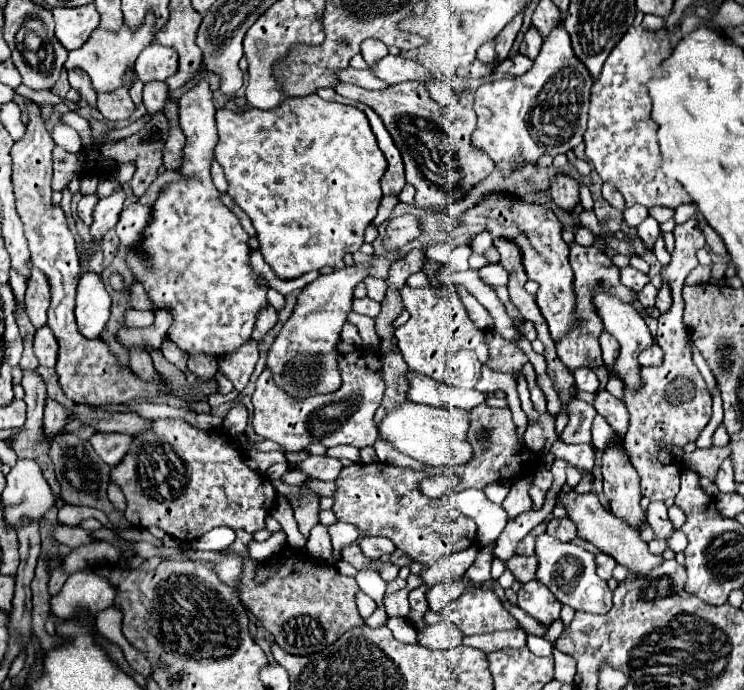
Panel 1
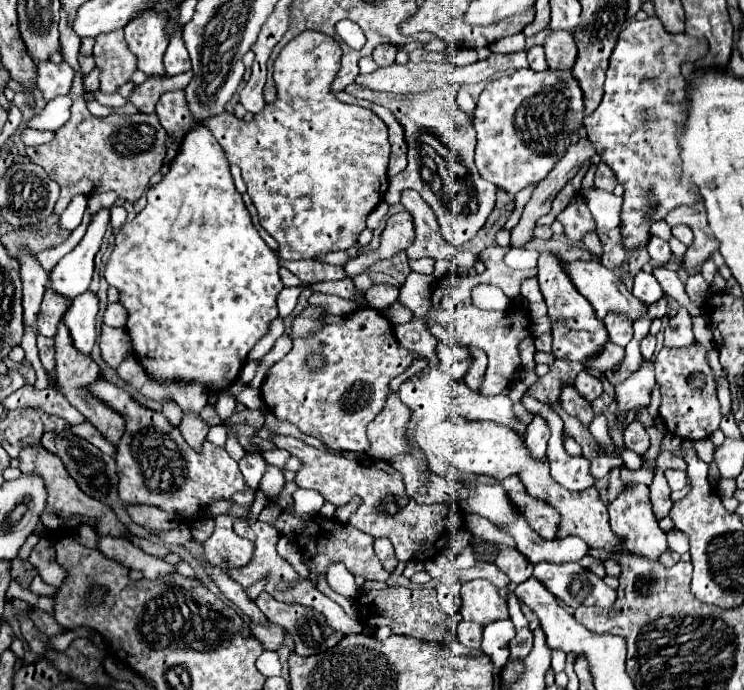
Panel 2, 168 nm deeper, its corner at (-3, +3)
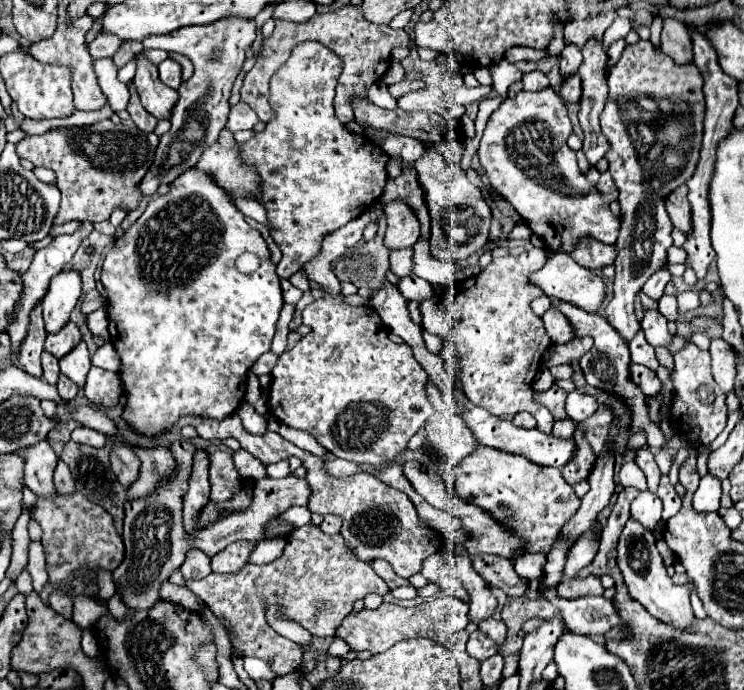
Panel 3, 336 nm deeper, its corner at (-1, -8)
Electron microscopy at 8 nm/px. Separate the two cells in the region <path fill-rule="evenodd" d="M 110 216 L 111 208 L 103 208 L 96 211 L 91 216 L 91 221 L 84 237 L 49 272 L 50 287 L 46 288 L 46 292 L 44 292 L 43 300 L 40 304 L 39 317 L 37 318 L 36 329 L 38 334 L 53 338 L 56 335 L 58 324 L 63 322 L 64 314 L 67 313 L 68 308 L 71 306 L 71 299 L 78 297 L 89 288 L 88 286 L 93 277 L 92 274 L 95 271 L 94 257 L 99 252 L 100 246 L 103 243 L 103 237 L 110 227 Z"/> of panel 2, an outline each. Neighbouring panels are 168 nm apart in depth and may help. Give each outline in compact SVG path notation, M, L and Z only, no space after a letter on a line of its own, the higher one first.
M111 208L96 211L91 216L84 237L49 272L49 284L53 292L71 300L89 288L95 271L94 257L99 252L103 237L110 227L110 216Z
M46 288L40 304L39 317L37 318L37 332L44 337L53 338L56 335L58 324L63 322L64 314L71 306L71 300Z

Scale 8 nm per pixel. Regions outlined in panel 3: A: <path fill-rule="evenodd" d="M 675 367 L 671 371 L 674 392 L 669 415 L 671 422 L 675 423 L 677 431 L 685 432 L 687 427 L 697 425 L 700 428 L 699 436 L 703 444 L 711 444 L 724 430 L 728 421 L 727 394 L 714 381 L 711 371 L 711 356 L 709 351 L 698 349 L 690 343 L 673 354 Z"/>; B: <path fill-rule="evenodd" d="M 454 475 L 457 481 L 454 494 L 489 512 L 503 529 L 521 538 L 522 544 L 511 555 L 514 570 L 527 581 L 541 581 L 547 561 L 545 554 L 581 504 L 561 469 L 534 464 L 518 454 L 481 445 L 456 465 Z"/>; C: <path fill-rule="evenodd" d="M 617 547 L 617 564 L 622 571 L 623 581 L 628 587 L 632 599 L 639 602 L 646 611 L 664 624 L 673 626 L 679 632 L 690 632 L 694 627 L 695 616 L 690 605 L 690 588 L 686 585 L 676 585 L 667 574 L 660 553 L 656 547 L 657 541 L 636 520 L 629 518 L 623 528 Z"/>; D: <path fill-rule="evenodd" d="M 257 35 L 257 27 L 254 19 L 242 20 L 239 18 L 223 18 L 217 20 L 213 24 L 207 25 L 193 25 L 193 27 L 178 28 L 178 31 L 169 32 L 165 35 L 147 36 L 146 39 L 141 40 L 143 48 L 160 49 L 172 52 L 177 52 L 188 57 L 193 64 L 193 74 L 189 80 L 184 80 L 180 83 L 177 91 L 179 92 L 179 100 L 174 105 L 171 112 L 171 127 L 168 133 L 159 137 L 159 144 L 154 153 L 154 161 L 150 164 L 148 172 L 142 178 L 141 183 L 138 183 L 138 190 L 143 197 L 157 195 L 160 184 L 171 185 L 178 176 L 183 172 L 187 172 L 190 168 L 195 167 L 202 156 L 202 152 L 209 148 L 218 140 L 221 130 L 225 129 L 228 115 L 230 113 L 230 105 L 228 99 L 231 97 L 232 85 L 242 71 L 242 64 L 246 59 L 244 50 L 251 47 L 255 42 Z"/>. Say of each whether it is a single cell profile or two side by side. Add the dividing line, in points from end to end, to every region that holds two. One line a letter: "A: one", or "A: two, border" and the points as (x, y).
A: one
B: two, border (544, 555), (541, 552), (527, 552), (520, 554), (513, 561)
C: one
D: one

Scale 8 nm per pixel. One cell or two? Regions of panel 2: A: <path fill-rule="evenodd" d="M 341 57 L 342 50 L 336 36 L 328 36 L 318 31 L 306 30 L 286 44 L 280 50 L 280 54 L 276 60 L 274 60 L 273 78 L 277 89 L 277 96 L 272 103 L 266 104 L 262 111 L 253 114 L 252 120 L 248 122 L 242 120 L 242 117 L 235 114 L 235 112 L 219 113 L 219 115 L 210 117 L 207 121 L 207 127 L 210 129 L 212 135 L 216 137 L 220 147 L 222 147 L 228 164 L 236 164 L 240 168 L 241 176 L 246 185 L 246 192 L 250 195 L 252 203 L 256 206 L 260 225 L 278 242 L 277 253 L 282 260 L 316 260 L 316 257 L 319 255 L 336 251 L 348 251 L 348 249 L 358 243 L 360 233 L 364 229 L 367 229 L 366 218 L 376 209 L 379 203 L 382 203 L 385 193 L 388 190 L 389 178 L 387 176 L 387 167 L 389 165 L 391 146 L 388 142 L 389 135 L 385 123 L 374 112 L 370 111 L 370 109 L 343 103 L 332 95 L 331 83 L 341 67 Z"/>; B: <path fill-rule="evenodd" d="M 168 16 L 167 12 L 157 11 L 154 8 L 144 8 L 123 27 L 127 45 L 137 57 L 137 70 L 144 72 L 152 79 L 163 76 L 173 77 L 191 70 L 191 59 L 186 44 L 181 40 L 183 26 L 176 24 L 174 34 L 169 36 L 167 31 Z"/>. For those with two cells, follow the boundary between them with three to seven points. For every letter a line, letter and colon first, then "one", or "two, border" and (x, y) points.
A: one
B: two, border (169, 36), (168, 44), (162, 55), (163, 75)

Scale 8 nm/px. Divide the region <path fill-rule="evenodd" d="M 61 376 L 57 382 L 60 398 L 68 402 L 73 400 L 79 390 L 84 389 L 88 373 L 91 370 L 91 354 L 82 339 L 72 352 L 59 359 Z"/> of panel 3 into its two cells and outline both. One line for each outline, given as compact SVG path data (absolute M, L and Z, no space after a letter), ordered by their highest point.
M82 339L72 352L59 359L61 375L72 380L79 390L84 389L88 373L91 370L91 354L86 342Z
M61 375L59 377L59 380L57 382L57 390L60 398L68 402L73 400L76 394L79 393L79 388L76 386L76 384L73 384L72 380L69 380L69 378L66 378L66 375Z

